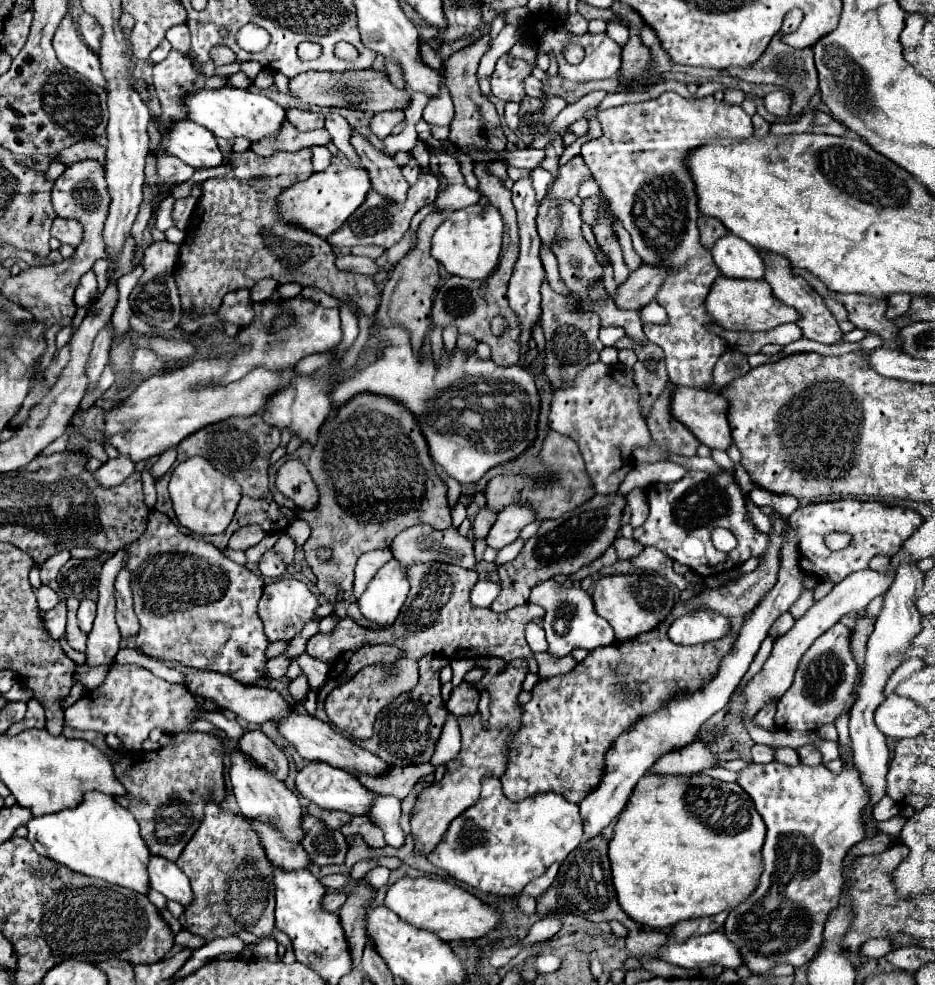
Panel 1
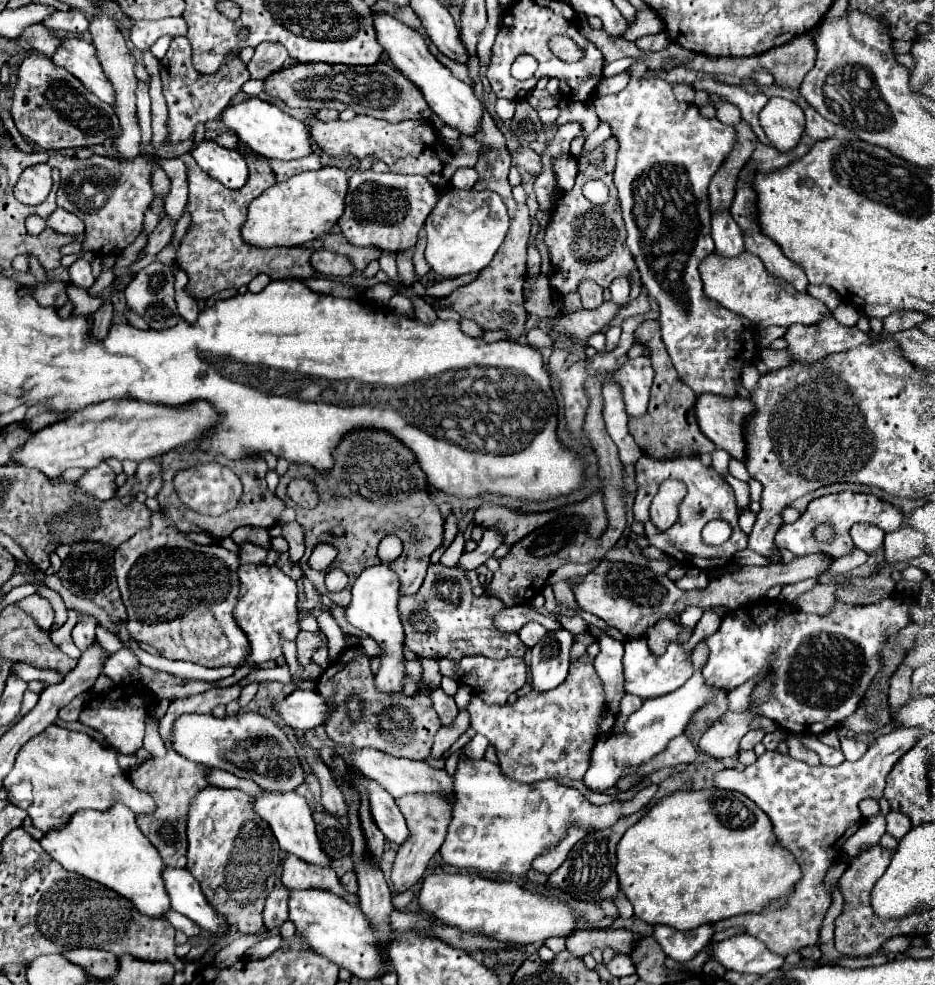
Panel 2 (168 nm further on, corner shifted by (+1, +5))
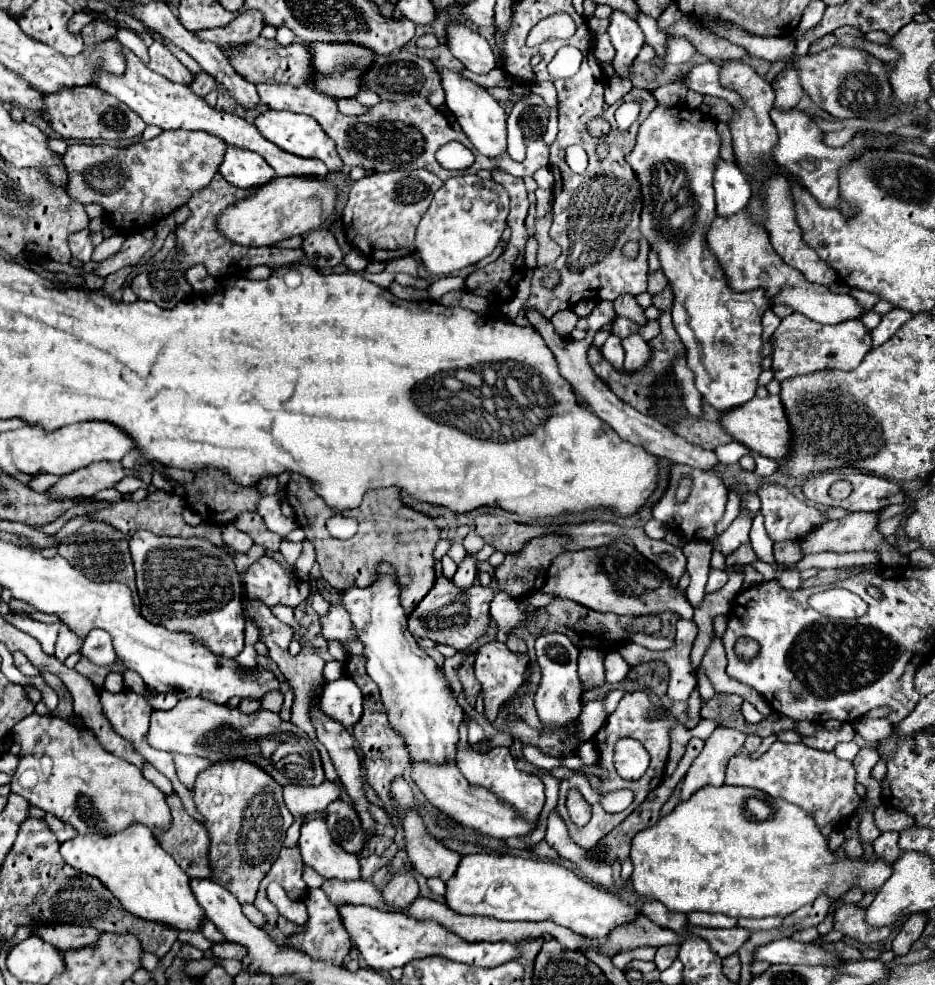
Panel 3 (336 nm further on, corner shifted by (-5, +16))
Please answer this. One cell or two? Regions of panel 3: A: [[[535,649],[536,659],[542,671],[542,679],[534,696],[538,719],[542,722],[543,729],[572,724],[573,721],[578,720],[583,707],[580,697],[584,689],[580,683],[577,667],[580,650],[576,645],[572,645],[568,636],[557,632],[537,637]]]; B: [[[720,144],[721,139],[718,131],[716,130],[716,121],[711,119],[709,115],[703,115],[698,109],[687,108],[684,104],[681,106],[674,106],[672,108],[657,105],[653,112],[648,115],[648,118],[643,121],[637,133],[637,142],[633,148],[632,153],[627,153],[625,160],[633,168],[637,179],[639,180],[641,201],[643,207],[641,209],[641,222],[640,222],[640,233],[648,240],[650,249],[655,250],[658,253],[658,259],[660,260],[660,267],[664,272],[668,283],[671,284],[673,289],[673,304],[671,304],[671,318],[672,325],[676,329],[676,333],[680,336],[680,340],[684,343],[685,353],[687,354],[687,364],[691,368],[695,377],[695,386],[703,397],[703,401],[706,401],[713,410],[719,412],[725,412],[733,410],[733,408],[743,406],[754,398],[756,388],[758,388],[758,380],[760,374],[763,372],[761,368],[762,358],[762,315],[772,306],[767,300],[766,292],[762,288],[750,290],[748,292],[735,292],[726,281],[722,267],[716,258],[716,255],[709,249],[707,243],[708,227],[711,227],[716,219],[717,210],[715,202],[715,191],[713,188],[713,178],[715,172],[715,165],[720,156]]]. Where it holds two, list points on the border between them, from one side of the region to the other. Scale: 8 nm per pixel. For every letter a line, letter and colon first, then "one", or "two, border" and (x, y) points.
A: one
B: one

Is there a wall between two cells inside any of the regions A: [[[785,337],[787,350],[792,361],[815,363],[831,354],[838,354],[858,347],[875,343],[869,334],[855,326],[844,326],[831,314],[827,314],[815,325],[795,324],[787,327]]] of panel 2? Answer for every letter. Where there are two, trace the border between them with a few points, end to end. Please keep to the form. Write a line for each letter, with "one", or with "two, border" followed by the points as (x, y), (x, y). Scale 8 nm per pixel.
A: one

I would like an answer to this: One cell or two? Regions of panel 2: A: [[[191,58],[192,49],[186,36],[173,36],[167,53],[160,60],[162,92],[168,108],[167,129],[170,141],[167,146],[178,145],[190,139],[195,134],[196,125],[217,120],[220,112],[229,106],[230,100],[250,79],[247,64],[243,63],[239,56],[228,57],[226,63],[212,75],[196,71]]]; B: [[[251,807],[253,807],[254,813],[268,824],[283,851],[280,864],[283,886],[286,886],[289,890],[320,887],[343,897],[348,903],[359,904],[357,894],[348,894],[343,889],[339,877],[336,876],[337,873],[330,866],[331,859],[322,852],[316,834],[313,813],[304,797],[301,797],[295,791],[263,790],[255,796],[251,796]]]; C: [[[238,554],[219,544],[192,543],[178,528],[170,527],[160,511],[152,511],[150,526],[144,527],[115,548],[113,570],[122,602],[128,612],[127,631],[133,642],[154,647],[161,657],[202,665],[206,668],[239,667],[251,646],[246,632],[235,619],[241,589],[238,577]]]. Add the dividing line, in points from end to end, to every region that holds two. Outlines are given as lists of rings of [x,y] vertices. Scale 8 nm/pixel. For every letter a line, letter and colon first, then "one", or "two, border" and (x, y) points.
A: one
B: two, border (283, 852), (295, 854), (308, 862), (321, 866), (329, 866)
C: one

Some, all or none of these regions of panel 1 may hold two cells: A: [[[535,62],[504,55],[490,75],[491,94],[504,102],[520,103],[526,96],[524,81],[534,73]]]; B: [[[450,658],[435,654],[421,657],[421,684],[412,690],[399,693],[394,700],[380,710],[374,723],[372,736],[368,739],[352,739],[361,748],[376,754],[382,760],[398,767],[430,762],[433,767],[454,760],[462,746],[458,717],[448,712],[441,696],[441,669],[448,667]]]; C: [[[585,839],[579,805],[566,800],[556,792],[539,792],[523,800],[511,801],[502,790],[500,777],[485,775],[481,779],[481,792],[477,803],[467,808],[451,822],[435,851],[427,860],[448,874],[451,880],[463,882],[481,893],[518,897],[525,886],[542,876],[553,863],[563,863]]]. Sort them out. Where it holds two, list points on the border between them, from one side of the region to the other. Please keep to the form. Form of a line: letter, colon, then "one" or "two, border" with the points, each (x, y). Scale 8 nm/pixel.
A: one
B: two, border (447, 710), (434, 751), (430, 757), (431, 760)
C: one

